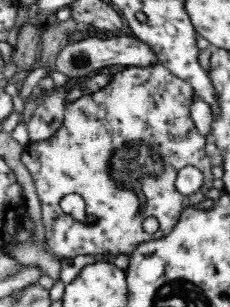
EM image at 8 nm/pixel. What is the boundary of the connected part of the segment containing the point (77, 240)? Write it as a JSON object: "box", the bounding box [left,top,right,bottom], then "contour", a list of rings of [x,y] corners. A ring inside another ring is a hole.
{"box":[22,64,213,263],"contour":[[[161,64],[159,66],[127,66],[123,68],[114,68],[109,73],[110,80],[107,81],[107,85],[103,86],[101,90],[95,93],[86,94],[77,98],[75,102],[71,102],[65,105],[64,122],[62,126],[57,130],[52,138],[47,141],[41,140],[41,142],[29,142],[24,147],[22,161],[25,166],[31,171],[37,195],[41,204],[41,223],[43,223],[44,236],[48,244],[48,250],[59,257],[60,259],[74,259],[80,256],[93,256],[97,260],[105,263],[113,263],[117,256],[130,256],[135,252],[135,249],[143,243],[154,241],[163,237],[166,237],[177,224],[179,215],[186,207],[193,207],[207,199],[207,193],[209,190],[213,190],[213,166],[210,163],[209,156],[205,153],[206,139],[199,135],[199,132],[195,129],[194,123],[190,115],[191,106],[195,104],[197,97],[194,89],[188,84],[187,81],[181,78],[175,77],[165,66]],[[185,166],[195,166],[199,168],[204,174],[204,184],[202,189],[190,197],[185,197],[177,192],[175,188],[175,180],[177,180],[177,172]],[[68,194],[78,194],[85,201],[85,214],[89,216],[87,222],[77,221],[71,217],[71,214],[65,214],[61,209],[60,202]],[[155,217],[155,220],[159,222],[159,228],[155,233],[149,234],[143,229],[143,222],[145,218]]]}

